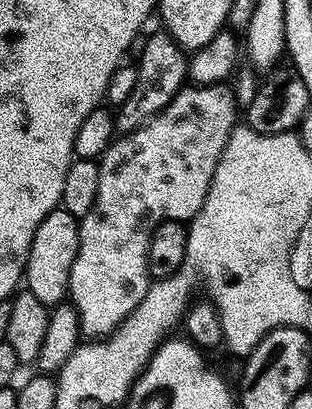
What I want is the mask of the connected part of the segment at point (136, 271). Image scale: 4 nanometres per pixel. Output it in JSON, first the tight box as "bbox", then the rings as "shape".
{"bbox":[68,84,238,339],"shape":[[[224,84],[218,86],[185,85],[183,89],[179,90],[174,98],[170,100],[161,111],[157,112],[156,115],[149,119],[148,122],[134,131],[121,133],[119,137],[109,144],[108,151],[100,155],[98,159],[100,163],[98,196],[94,196],[94,208],[90,208],[90,212],[86,217],[80,219],[78,256],[74,260],[74,268],[70,268],[70,284],[68,285],[68,298],[73,308],[78,312],[80,333],[85,339],[107,339],[109,334],[113,334],[113,332],[120,327],[122,320],[126,320],[126,316],[130,316],[130,312],[134,312],[134,308],[138,308],[142,296],[146,296],[146,292],[150,285],[150,275],[148,273],[148,265],[146,264],[146,252],[150,244],[150,236],[154,232],[156,225],[165,220],[187,223],[189,220],[195,218],[196,213],[202,208],[202,204],[210,192],[210,184],[214,180],[214,168],[218,168],[218,160],[226,148],[226,140],[230,140],[232,131],[235,130],[238,125],[238,119],[236,119],[236,98],[227,90],[228,88],[229,87]]]}

